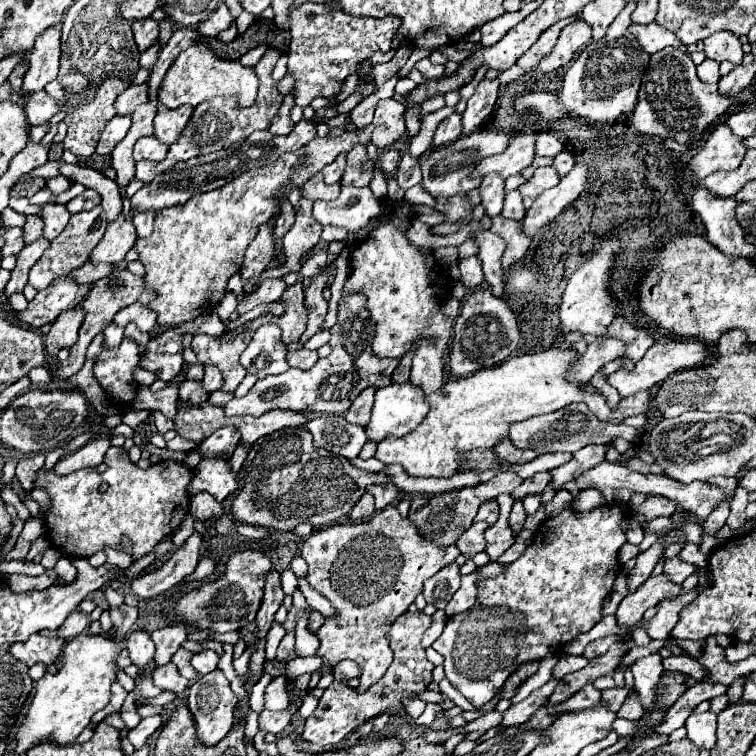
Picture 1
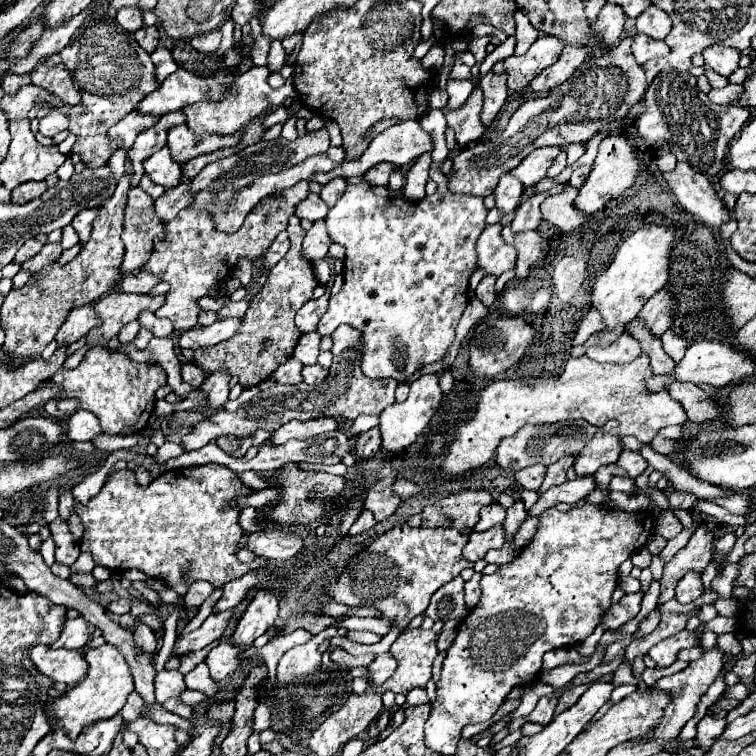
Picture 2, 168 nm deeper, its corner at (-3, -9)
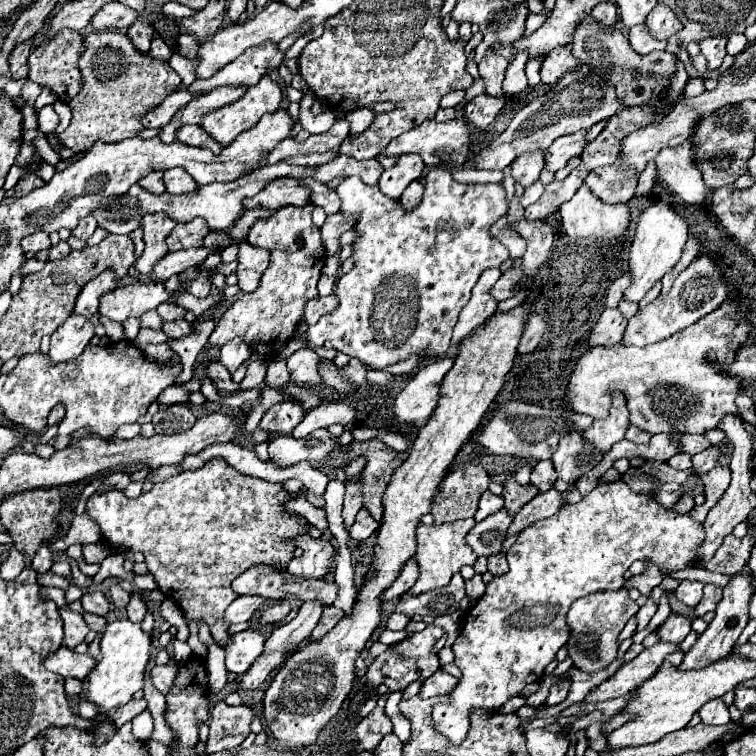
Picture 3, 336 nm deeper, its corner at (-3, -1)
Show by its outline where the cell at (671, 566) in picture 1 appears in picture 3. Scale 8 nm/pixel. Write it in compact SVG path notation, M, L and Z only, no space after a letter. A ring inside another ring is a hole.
M681 580L679 586L675 588L677 600L681 600L687 606L697 606L701 596L703 596L703 582L693 582L693 580Z

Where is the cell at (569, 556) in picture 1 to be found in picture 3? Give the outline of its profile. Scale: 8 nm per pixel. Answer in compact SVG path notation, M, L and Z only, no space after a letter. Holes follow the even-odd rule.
M623 480L603 482L581 502L567 504L555 516L527 526L507 552L509 572L491 578L485 594L467 612L463 630L453 642L455 664L461 670L461 678L447 694L449 700L435 704L431 712L435 730L451 744L461 744L471 724L471 712L497 712L509 698L519 696L527 684L541 680L543 668L555 660L557 650L569 640L571 628L567 628L567 612L577 598L603 590L619 590L623 586L625 570L639 558L649 558L661 570L669 572L689 568L703 536L703 526L689 514L659 506L653 494L631 492Z

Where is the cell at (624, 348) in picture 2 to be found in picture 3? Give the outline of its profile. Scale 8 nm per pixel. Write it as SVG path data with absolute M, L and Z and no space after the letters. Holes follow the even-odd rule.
M701 256L701 258L693 260L687 266L687 270L681 272L681 276L673 282L673 290L665 298L657 298L645 310L637 312L629 320L621 344L627 344L627 346L649 346L653 342L661 342L667 336L687 328L689 324L695 324L699 318L703 318L705 314L713 312L715 308L719 308L721 302L725 300L725 296L727 296L725 280L721 278L721 274L713 266L713 262L707 256Z

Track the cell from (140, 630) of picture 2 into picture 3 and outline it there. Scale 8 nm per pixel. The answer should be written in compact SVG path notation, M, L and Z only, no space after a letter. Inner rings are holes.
M133 594L131 596L131 602L127 606L127 618L131 622L135 622L135 624L141 624L143 618L145 618L145 614L147 614L147 606L145 606L143 598L139 594Z

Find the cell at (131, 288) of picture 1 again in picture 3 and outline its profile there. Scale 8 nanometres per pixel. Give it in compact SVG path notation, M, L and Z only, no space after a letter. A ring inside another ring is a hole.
M161 282L125 284L101 296L99 314L113 322L125 322L129 316L139 318L143 312L157 308L169 300L169 292Z

